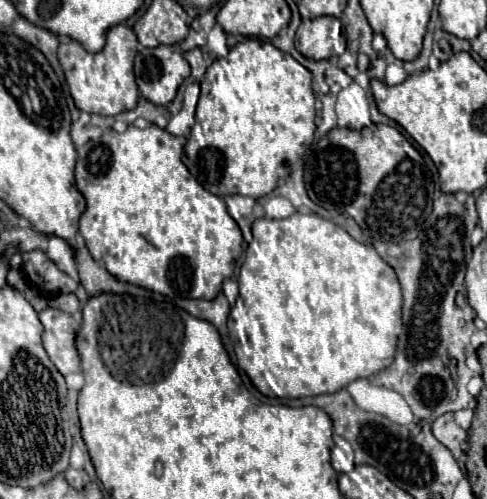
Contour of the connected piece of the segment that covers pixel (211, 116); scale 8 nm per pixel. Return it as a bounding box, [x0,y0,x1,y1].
[184,38,315,198]

